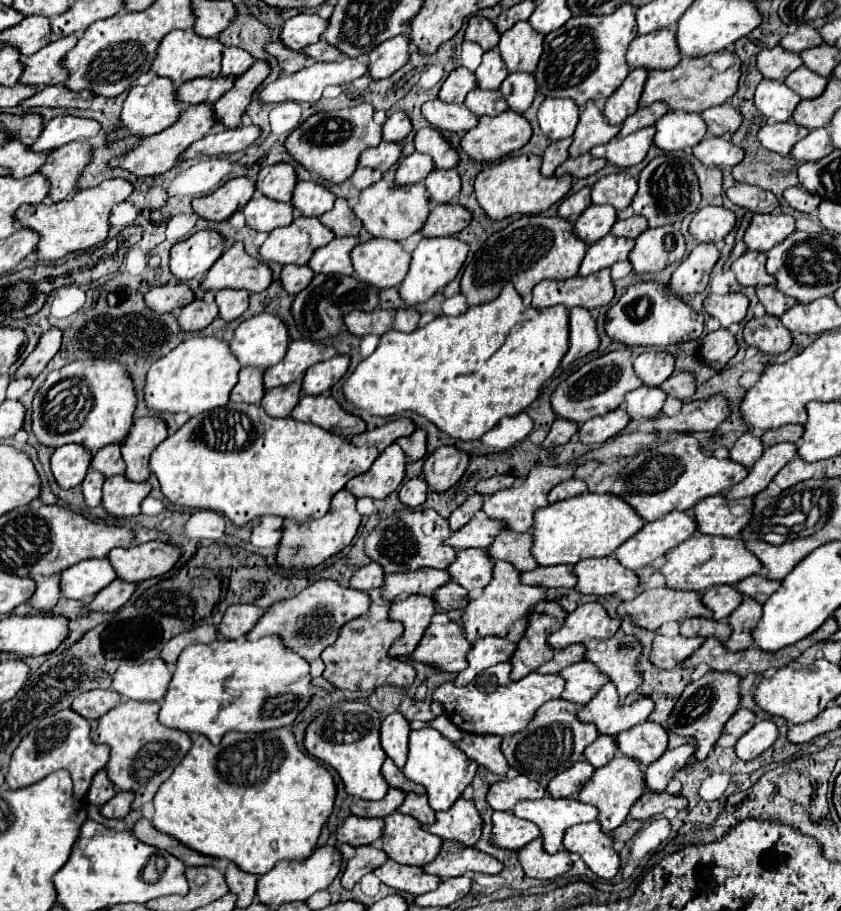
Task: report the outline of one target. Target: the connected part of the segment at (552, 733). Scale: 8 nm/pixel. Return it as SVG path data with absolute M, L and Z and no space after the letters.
M550 700L546 706L542 706L530 722L528 730L522 730L518 734L506 736L502 742L502 752L510 764L510 768L518 770L526 778L534 778L536 782L542 782L546 786L556 774L568 770L572 764L576 764L584 750L598 738L598 728L594 724L580 722L578 712L582 706L568 702L568 700Z

